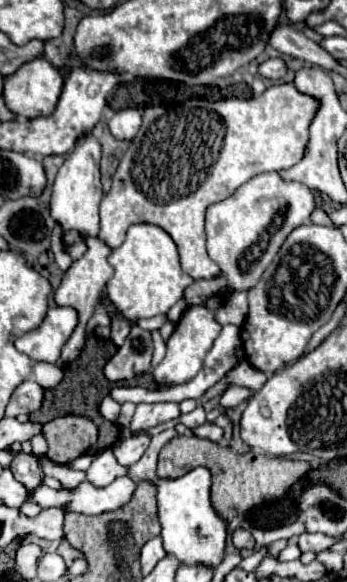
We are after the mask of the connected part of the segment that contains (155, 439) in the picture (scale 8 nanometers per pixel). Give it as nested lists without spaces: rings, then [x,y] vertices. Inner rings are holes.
[[[164,430],[156,436],[152,436],[152,442],[148,450],[136,464],[128,468],[130,476],[136,476],[138,480],[146,480],[156,486],[156,500],[158,500],[158,518],[162,526],[162,544],[166,552],[176,554],[176,558],[182,564],[206,564],[210,566],[210,548],[212,546],[226,546],[226,528],[228,522],[214,512],[212,500],[210,500],[210,470],[208,468],[196,468],[184,474],[182,478],[162,478],[156,474],[158,466],[158,454],[162,447],[172,438],[177,436],[176,430]]]

